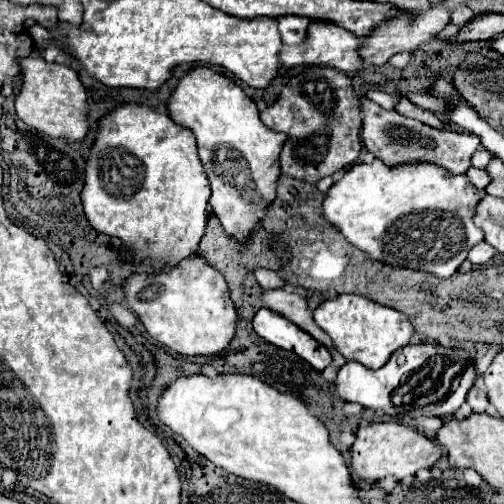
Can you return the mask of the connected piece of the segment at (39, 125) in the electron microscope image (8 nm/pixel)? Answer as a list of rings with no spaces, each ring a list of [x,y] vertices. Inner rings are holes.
[[[18,58],[22,88],[16,96],[16,114],[30,128],[52,138],[66,138],[68,142],[84,140],[86,124],[86,90],[78,74],[62,64],[48,64],[44,58]]]

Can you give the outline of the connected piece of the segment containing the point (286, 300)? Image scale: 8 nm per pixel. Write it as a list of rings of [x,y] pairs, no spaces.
[[[276,288],[276,290],[264,290],[260,300],[266,308],[270,308],[280,316],[286,316],[290,322],[300,326],[304,332],[308,332],[312,338],[316,338],[330,350],[332,346],[330,338],[314,324],[312,314],[308,314],[308,306],[302,296],[298,296],[296,292],[286,292],[284,288]]]

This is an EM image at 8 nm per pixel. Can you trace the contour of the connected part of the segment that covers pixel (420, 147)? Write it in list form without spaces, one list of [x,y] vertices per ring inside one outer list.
[[[360,98],[362,110],[362,144],[364,148],[394,168],[398,164],[428,162],[448,168],[452,174],[464,174],[470,168],[470,156],[480,148],[480,140],[474,134],[460,134],[448,130],[430,128],[418,120],[406,118],[396,110],[384,110],[368,98]]]

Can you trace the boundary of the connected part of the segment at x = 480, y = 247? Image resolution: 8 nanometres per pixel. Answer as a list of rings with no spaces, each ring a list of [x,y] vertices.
[[[478,242],[478,244],[468,252],[468,260],[470,260],[474,266],[486,264],[486,262],[490,262],[494,256],[496,256],[496,250],[494,250],[490,244],[486,244],[486,242]]]

